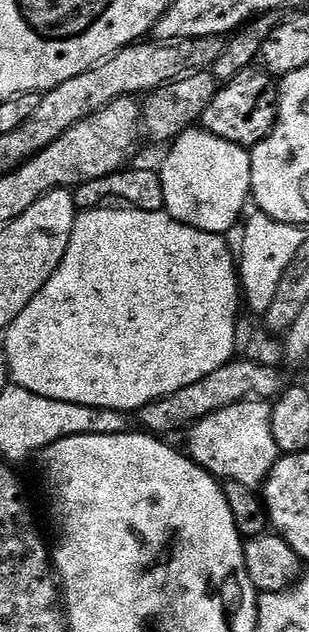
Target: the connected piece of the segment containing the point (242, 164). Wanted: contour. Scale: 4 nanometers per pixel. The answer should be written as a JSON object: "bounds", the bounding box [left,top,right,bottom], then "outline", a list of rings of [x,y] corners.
{"bounds":[159,130,251,234],"outline":[[[203,130],[184,132],[171,148],[172,153],[164,160],[164,168],[159,169],[164,211],[191,228],[228,234],[236,223],[241,223],[244,207],[250,204],[251,151]]]}

